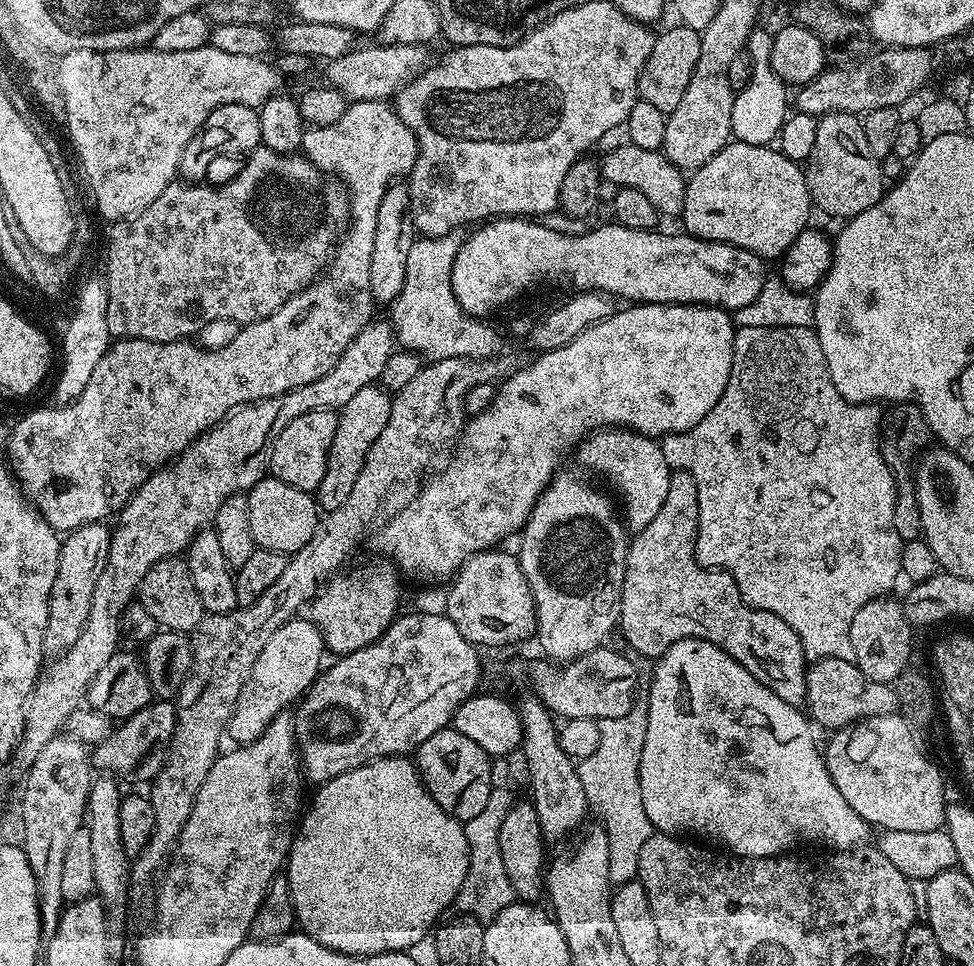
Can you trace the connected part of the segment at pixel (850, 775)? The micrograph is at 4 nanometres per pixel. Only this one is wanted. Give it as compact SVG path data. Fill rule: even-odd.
M900 714L875 716L859 720L847 728L838 728L831 733L828 749L823 749L824 765L842 798L869 826L889 832L890 830L941 830L945 827L944 780L940 772L928 761L926 753L916 741L917 733Z

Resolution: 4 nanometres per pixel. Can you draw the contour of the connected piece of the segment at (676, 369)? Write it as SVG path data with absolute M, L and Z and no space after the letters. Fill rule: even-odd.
M633 303L631 306L624 306L621 312L620 309L613 311L612 315L607 316L602 322L582 330L582 334L578 334L578 338L574 338L566 346L562 346L558 350L539 353L533 364L528 364L525 368L518 369L517 372L515 369L499 385L491 404L484 411L475 413L465 423L464 431L460 433L451 449L451 452L453 451L452 457L449 458L448 465L441 470L440 476L434 477L433 480L425 479L415 497L409 499L403 507L396 510L396 513L384 525L381 523L371 533L373 546L384 555L381 557L394 562L395 567L405 577L407 577L406 575L413 576L414 579L421 580L424 584L436 584L439 580L451 581L472 553L495 549L499 545L496 544L499 540L504 540L507 536L512 535L515 537L523 529L524 523L530 518L530 514L538 502L538 498L548 489L552 477L561 471L562 465L560 463L567 456L569 459L570 453L579 445L580 441L591 436L593 432L599 432L602 428L628 428L632 432L641 432L644 436L653 438L689 432L691 428L698 426L698 422L702 422L702 418L706 418L706 414L710 414L710 410L716 405L718 398L722 398L722 390L726 390L726 382L730 378L734 363L734 338L737 329L737 325L732 324L732 316L731 311L712 308L708 304Z

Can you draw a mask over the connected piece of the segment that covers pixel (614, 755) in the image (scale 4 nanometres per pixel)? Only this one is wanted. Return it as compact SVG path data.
M643 703L633 704L632 709L622 718L606 718L598 723L598 750L585 760L576 764L576 773L582 782L582 790L586 790L586 798L593 813L600 815L599 823L608 835L608 883L615 886L637 879L638 854L642 846L654 834L650 818L646 818L646 806L642 806L642 786L640 785L640 759L642 758L642 742L646 734L648 710Z

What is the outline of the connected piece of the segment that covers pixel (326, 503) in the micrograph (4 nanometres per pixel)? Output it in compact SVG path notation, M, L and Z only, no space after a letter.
M376 384L366 386L346 402L344 408L338 412L338 426L334 434L334 442L330 442L330 454L326 458L326 474L322 474L322 482L316 487L316 503L324 512L338 510L346 497L350 495L350 489L358 474L362 474L362 466L366 462L366 454L370 446L374 446L374 438L382 434L386 427L386 421L390 418L392 396Z

